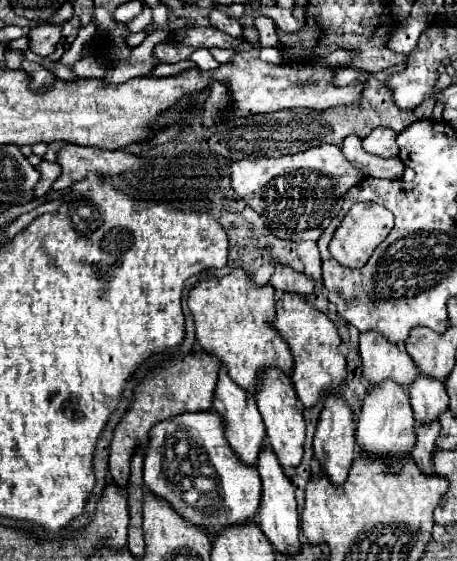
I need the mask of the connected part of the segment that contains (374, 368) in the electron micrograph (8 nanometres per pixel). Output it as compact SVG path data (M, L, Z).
M376 332L360 334L360 358L362 376L370 386L396 380L396 384L408 388L418 378L418 368L412 364L404 346L392 344Z

